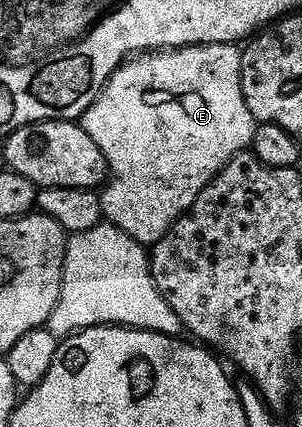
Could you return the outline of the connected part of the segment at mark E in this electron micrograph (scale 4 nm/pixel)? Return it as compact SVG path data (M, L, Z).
M236 45L228 46L183 46L171 50L160 52L146 52L132 60L126 61L124 66L119 67L111 77L108 84L103 88L103 92L87 108L87 112L80 118L79 125L99 144L99 152L103 152L105 163L109 165L111 177L107 185L100 191L101 213L107 219L108 225L117 226L127 236L131 236L143 247L152 248L171 227L181 219L199 200L199 192L207 188L209 181L220 172L236 154L246 153L252 147L253 134L257 131L258 123L255 121L251 108L247 108L247 100L243 96L241 87L241 56L242 51Z

